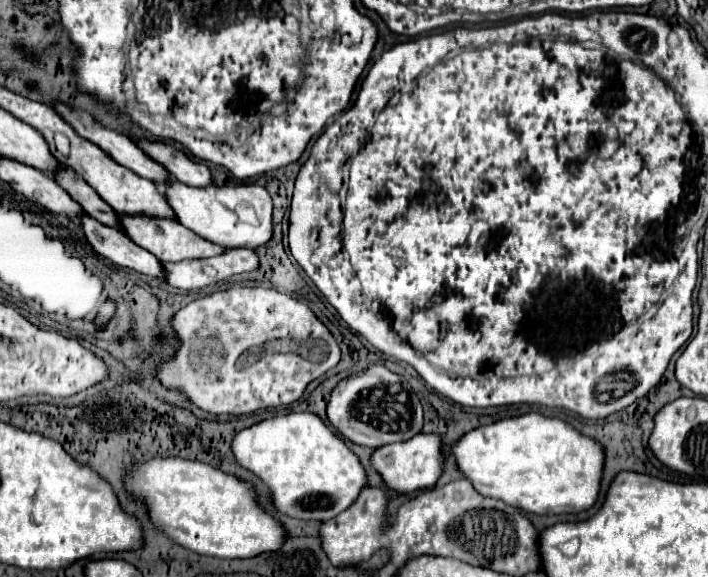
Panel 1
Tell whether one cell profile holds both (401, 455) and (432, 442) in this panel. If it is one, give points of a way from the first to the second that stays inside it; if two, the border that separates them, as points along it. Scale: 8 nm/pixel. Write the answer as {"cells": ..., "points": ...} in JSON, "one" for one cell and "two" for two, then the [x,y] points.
{"cells":"one","points":[[410,450]]}

